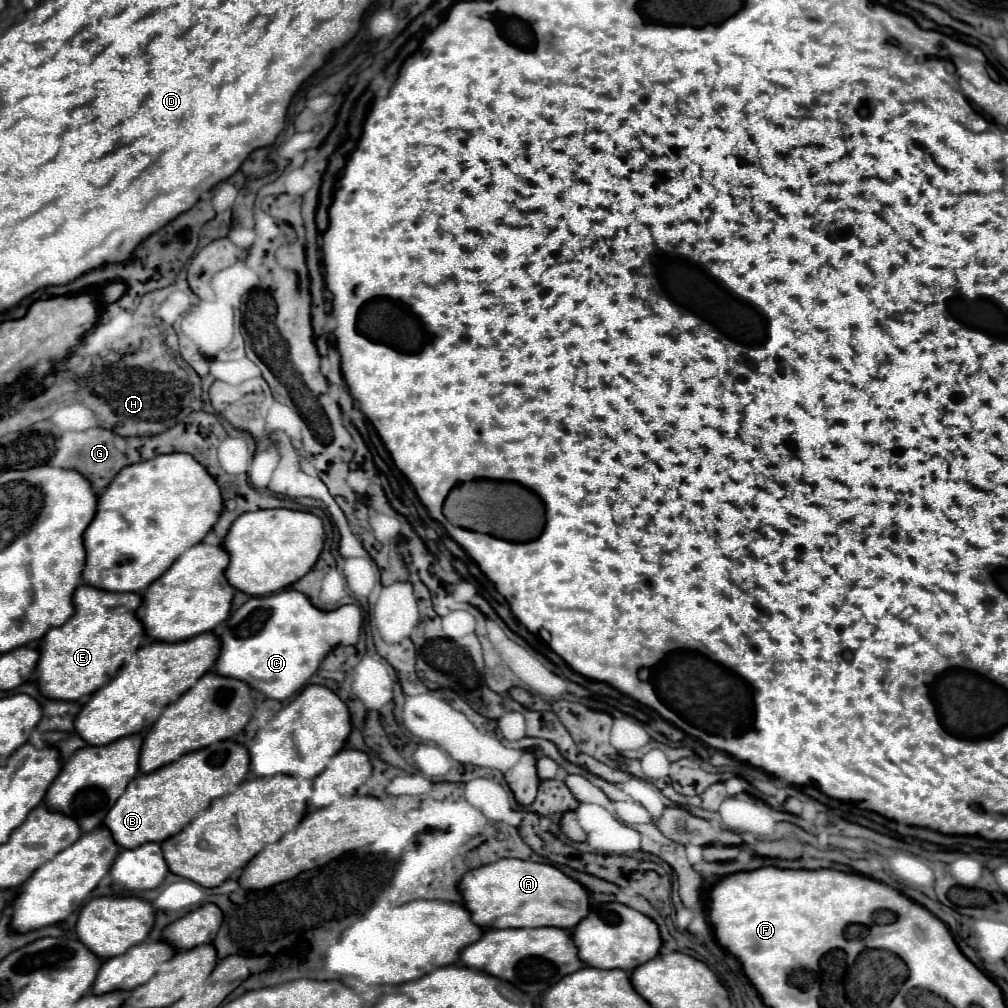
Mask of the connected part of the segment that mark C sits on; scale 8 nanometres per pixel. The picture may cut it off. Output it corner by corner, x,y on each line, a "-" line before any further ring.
283,590
263,598
249,598
225,628
219,630
219,656
215,672
237,678
267,698
291,698
319,668
321,660
337,644
355,644
361,630
361,612
357,606
341,606
333,612
317,610
309,598
297,590

